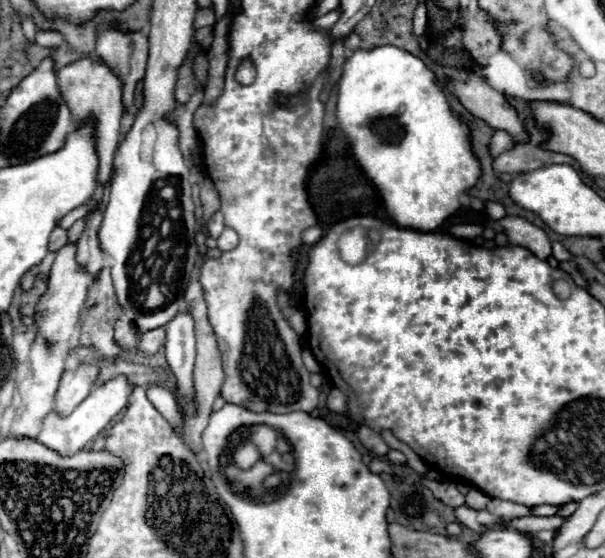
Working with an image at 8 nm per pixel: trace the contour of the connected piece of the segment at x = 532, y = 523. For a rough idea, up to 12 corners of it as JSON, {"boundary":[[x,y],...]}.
{"boundary":[[518,517],[508,523],[520,533],[536,535],[544,529],[560,529],[566,517]]}

